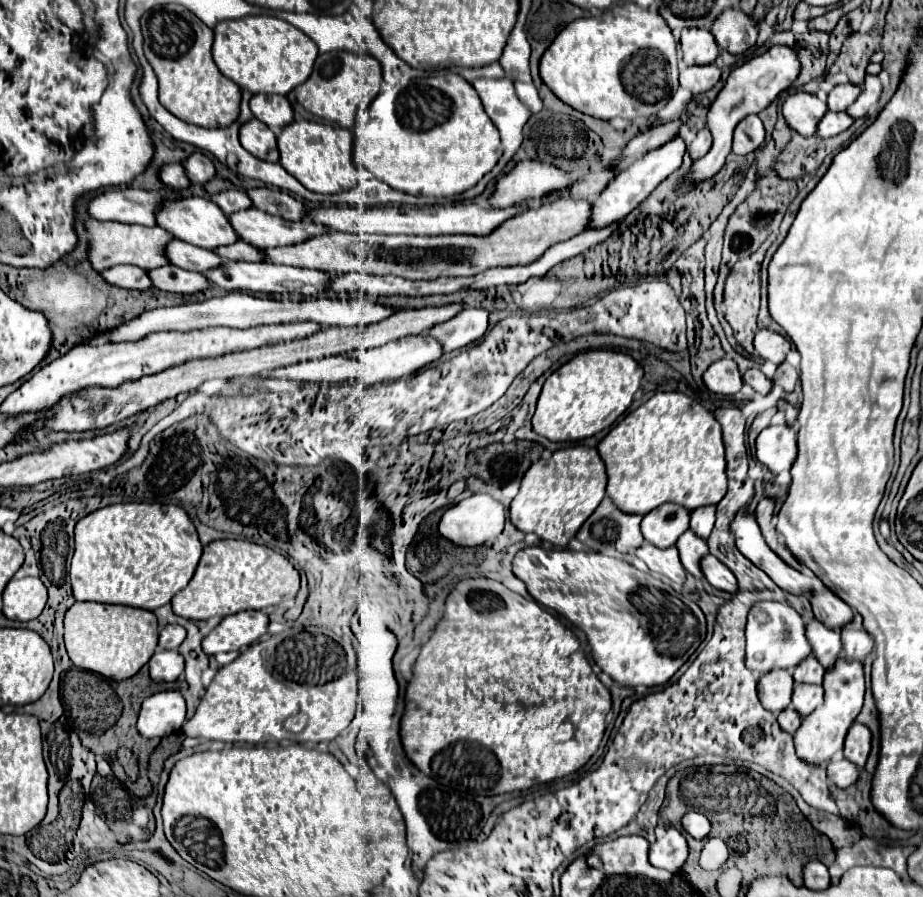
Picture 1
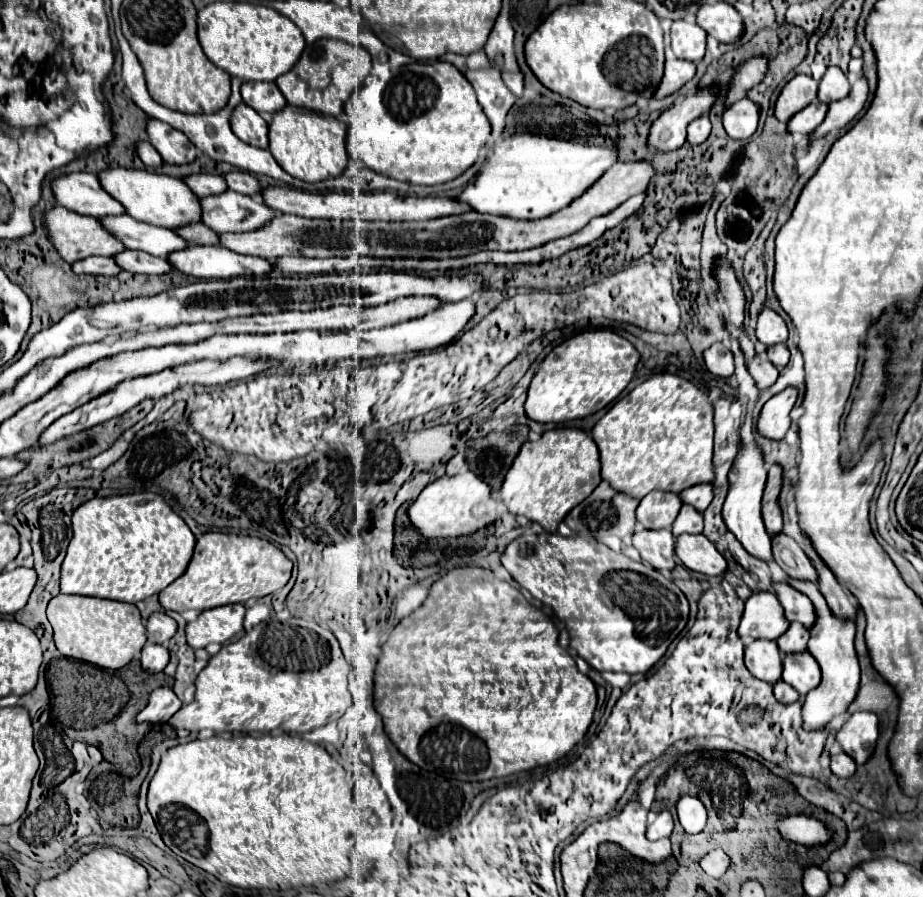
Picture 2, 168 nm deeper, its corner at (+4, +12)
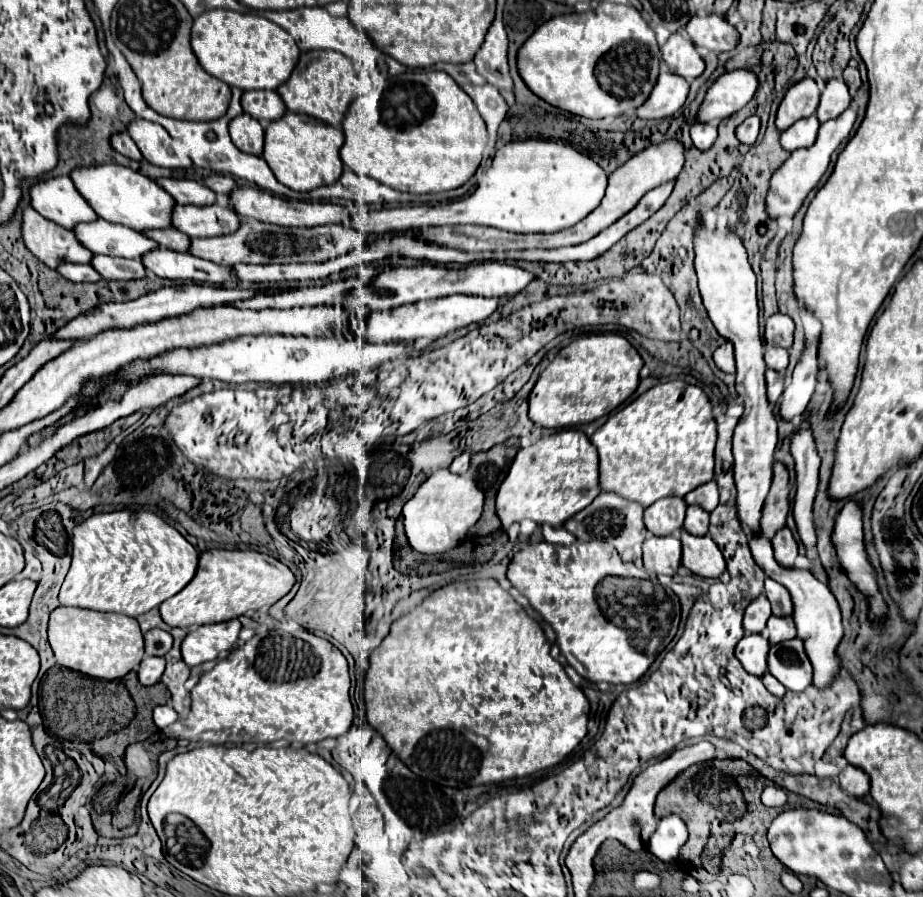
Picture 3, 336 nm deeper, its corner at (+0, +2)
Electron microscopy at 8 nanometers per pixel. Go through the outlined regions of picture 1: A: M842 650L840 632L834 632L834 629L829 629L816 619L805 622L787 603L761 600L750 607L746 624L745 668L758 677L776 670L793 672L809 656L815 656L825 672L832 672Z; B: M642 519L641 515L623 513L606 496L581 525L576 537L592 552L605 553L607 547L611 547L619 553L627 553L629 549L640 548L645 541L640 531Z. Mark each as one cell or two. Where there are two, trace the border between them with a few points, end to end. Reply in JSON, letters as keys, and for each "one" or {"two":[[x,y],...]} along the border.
{"A":{"two":[[806,622],[805,629],[807,640],[811,645],[812,655]]},"B":"one"}

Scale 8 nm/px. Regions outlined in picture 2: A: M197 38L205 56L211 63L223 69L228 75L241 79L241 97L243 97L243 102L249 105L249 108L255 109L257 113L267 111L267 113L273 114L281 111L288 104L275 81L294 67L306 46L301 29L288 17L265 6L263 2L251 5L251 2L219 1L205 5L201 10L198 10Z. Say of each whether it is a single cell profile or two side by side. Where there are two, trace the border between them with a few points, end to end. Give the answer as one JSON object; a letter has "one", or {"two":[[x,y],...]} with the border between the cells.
{"A":{"two":[[242,82],[245,80],[274,82]]}}

